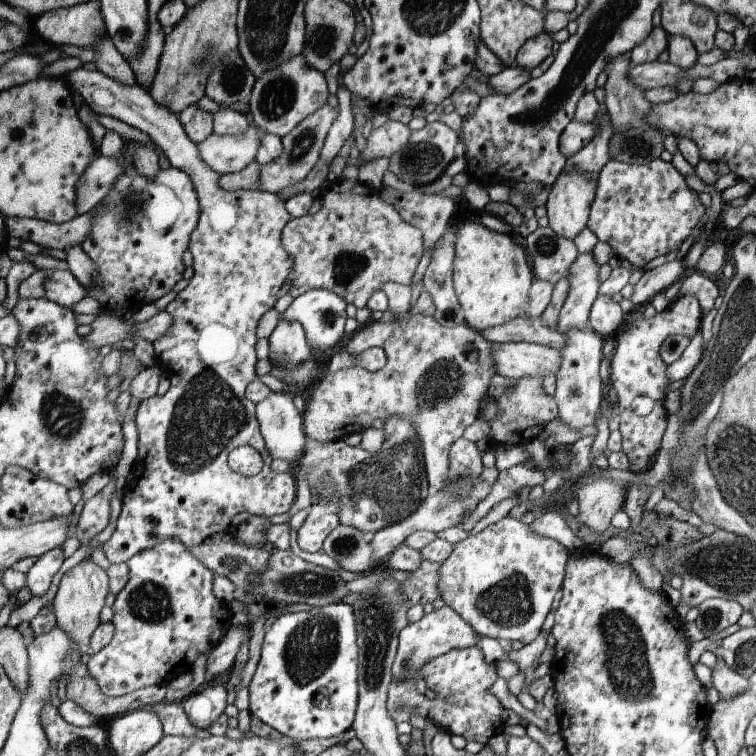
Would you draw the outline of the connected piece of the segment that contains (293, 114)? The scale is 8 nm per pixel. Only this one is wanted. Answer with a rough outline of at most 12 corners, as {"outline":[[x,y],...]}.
{"outline":[[303,54],[268,68],[248,104],[282,138],[327,106],[325,74]]}

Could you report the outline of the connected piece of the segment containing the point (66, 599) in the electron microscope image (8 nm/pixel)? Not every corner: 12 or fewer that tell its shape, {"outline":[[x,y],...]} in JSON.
{"outline":[[92,561],[62,576],[51,606],[81,652],[101,624],[109,574]]}

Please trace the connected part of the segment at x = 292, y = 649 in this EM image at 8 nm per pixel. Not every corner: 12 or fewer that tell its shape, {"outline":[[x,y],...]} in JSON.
{"outline":[[353,606],[282,614],[250,713],[298,741],[352,727]]}

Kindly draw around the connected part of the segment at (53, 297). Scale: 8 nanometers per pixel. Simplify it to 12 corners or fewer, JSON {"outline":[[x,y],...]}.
{"outline":[[45,270],[45,298],[62,307],[86,297],[87,290],[64,270]]}

